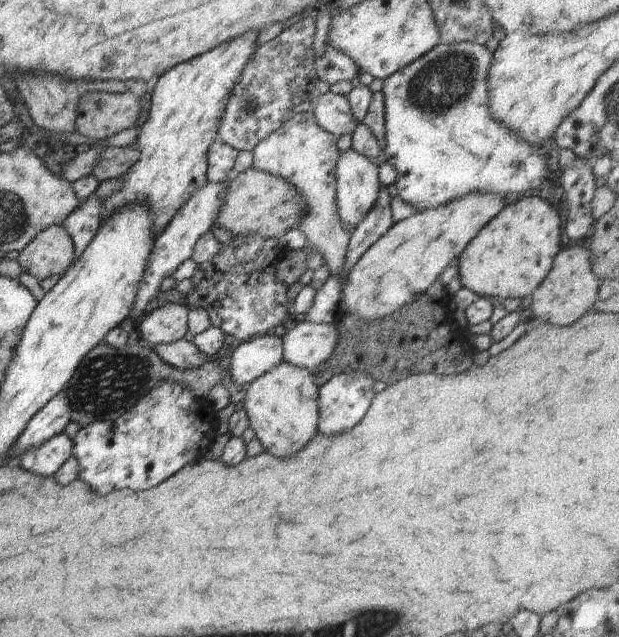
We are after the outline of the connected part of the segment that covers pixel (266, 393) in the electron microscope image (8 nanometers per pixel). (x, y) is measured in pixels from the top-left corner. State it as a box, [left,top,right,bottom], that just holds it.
[243,362,319,457]

